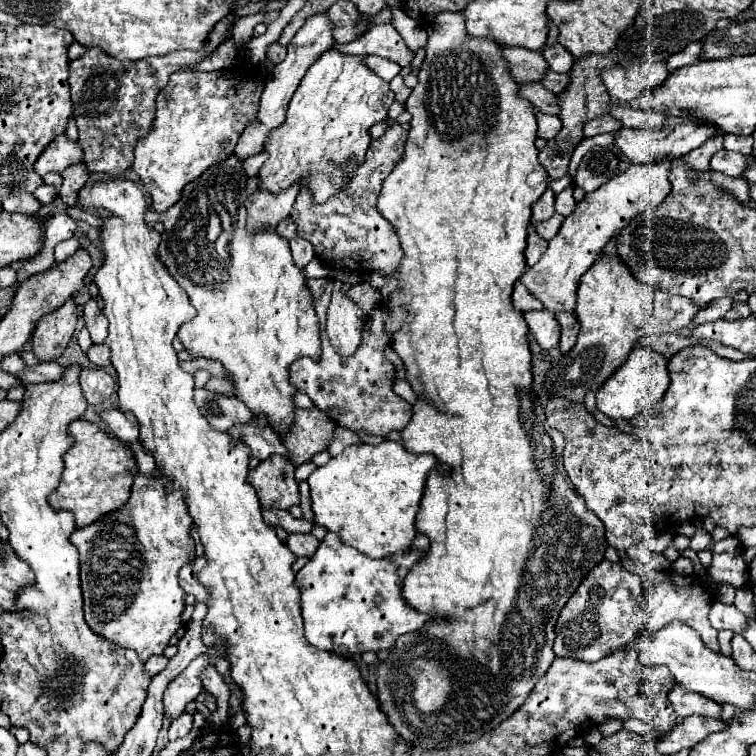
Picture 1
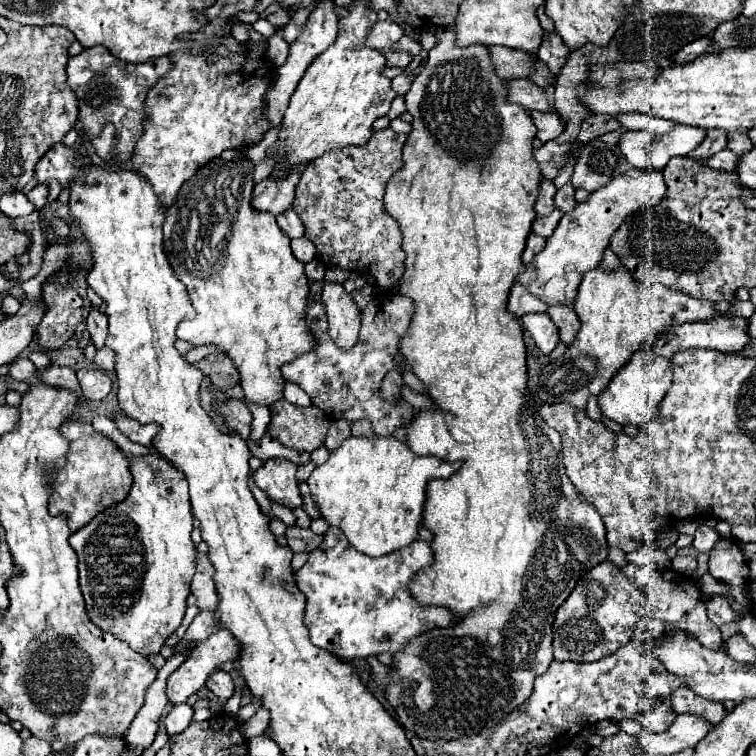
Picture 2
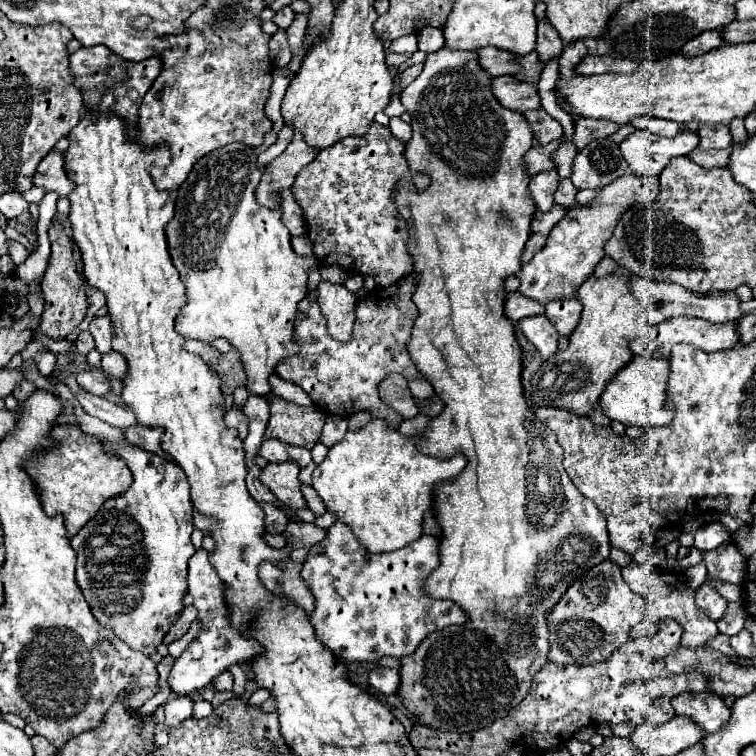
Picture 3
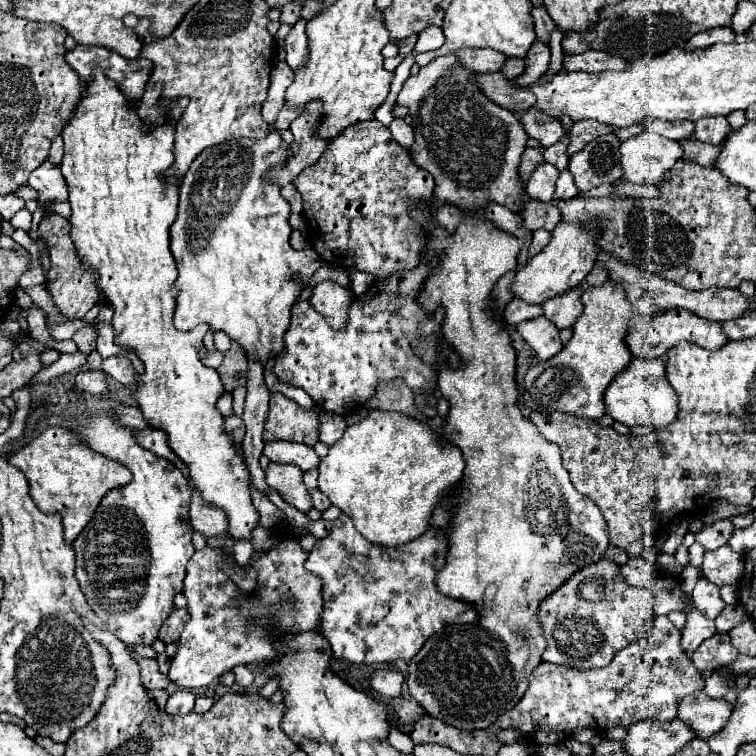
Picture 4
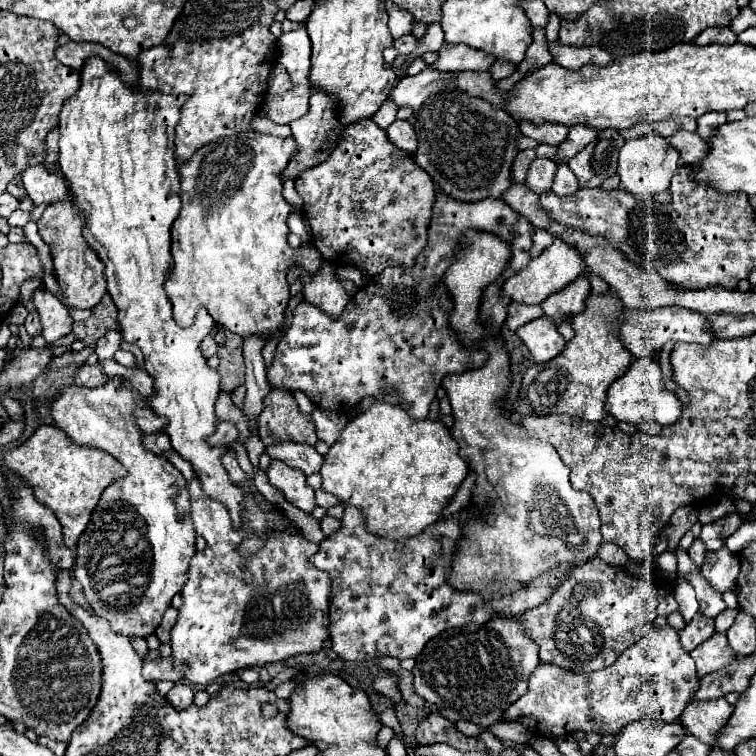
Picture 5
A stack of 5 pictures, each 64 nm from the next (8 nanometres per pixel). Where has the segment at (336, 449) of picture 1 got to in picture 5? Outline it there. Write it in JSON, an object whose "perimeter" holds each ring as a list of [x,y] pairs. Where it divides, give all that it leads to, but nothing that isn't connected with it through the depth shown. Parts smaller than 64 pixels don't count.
{"perimeter":[[[316,408],[312,412],[312,418],[316,422],[318,438],[324,440],[328,446],[332,446],[340,438],[340,434],[348,422],[348,418],[344,414],[332,412],[332,410],[320,410],[320,408]]]}

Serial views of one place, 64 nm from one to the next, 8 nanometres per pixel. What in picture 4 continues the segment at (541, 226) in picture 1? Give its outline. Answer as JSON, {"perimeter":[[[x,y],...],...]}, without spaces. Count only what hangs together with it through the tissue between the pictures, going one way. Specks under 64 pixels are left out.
{"perimeter":[[[528,196],[524,198],[524,210],[520,212],[520,216],[524,218],[526,228],[530,228],[532,232],[538,230],[538,228],[544,228],[544,230],[552,232],[556,228],[556,224],[562,220],[558,206],[534,202]]]}

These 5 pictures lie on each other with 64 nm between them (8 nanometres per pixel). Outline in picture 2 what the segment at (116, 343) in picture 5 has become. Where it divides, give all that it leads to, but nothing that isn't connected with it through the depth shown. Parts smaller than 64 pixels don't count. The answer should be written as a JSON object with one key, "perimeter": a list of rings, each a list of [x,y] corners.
{"perimeter":[[[92,308],[88,312],[88,318],[86,318],[86,330],[90,332],[90,338],[92,338],[94,346],[102,348],[104,340],[108,336],[108,318],[106,318],[106,314],[102,314],[100,310]]]}

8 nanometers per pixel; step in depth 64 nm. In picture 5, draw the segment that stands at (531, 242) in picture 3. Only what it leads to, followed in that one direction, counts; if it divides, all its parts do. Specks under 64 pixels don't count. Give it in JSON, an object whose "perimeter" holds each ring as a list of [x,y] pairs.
{"perimeter":[[[536,230],[534,232],[534,244],[530,248],[530,256],[536,258],[544,248],[548,248],[554,242],[554,236],[548,234],[548,230]]]}

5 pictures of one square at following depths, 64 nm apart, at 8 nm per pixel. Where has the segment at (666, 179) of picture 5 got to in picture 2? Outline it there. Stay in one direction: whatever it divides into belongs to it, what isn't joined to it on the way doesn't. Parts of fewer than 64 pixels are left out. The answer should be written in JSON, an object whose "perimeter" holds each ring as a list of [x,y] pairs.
{"perimeter":[[[676,124],[670,134],[624,132],[618,140],[618,148],[634,168],[662,170],[670,158],[692,152],[704,138],[706,130]]]}

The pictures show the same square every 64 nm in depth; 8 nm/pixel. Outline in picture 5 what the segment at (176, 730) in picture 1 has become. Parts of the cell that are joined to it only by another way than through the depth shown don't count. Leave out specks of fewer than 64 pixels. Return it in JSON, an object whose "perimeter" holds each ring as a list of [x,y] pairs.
{"perimeter":[[[174,684],[174,688],[168,692],[166,700],[176,708],[176,710],[186,710],[194,702],[194,692],[188,684]]]}

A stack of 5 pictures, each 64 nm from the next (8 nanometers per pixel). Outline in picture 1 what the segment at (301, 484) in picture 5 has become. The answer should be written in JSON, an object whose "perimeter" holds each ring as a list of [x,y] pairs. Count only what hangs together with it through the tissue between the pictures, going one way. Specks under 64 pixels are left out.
{"perimeter":[[[274,454],[272,458],[262,460],[246,480],[256,490],[262,508],[288,510],[290,506],[300,504],[294,466],[284,456]]]}

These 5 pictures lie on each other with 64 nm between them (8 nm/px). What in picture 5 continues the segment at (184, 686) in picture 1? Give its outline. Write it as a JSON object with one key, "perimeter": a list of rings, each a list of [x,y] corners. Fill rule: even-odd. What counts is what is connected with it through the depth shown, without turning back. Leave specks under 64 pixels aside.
{"perimeter":[[[228,450],[228,454],[222,458],[222,464],[228,470],[230,478],[238,482],[238,486],[244,488],[248,524],[244,530],[234,530],[226,506],[208,498],[202,492],[198,478],[194,478],[188,484],[190,502],[192,502],[190,518],[192,518],[194,530],[206,538],[208,546],[202,552],[196,552],[196,556],[190,560],[188,580],[180,592],[184,602],[180,608],[180,618],[176,626],[172,628],[170,644],[172,644],[174,666],[182,668],[184,682],[192,686],[196,684],[206,686],[240,668],[280,662],[304,652],[320,652],[322,642],[328,638],[326,622],[328,622],[328,606],[330,606],[330,578],[326,572],[310,564],[310,556],[318,550],[318,546],[304,540],[304,536],[298,534],[296,528],[288,522],[288,518],[282,516],[278,510],[268,512],[268,514],[260,510],[260,506],[254,502],[252,492],[248,488],[248,478],[238,466],[234,450]],[[250,532],[260,534],[266,540],[266,544],[254,556],[242,558],[236,548]]]}

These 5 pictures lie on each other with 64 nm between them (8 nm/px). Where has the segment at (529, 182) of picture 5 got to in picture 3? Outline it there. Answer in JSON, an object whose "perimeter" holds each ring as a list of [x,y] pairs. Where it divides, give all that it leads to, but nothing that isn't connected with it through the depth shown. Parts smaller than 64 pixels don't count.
{"perimeter":[[[550,170],[550,172],[542,172],[542,174],[536,174],[530,182],[530,194],[534,196],[534,202],[538,206],[538,210],[546,212],[550,210],[550,206],[554,204],[554,190],[558,188],[558,174],[556,170]]]}

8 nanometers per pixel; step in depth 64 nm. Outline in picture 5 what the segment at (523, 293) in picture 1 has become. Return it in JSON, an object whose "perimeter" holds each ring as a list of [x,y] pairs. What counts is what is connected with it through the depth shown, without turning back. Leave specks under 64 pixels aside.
{"perimeter":[[[512,302],[508,306],[508,316],[506,316],[506,326],[510,330],[516,330],[518,326],[536,320],[544,316],[544,310],[540,306],[528,306],[528,304],[520,304],[520,302]]]}

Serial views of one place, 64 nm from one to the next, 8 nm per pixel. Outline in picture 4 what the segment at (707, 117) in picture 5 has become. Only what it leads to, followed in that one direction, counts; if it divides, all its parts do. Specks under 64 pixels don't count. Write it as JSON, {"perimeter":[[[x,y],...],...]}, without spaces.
{"perimeter":[[[718,116],[718,118],[702,118],[702,120],[696,122],[694,138],[698,138],[700,142],[710,142],[710,144],[720,146],[724,142],[726,134],[730,134],[730,124],[722,116]]]}

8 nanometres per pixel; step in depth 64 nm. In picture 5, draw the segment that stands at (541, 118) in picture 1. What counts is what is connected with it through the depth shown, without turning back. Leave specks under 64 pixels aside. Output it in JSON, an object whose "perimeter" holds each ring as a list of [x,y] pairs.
{"perimeter":[[[520,122],[518,126],[524,136],[530,136],[540,144],[562,144],[568,136],[568,126],[552,122],[544,122],[542,126],[534,126],[532,122]]]}

